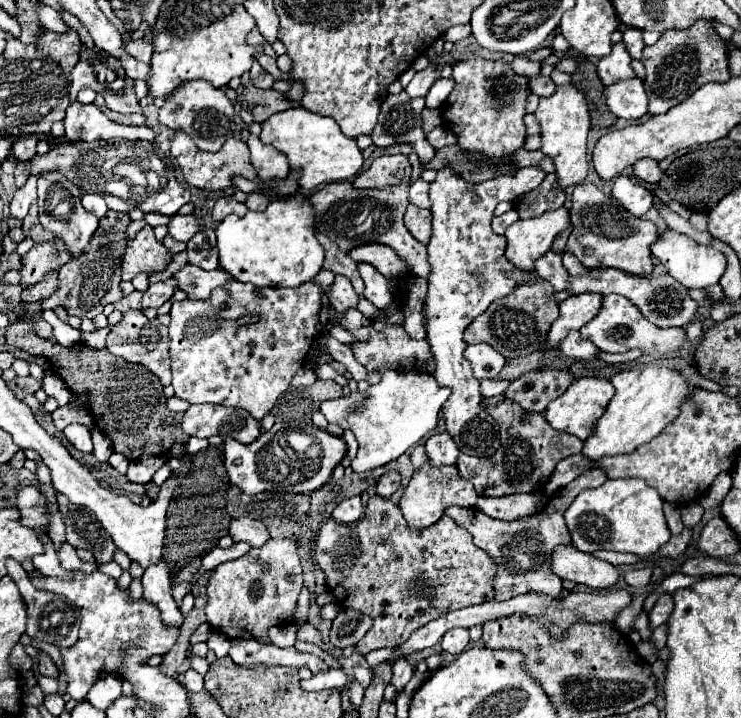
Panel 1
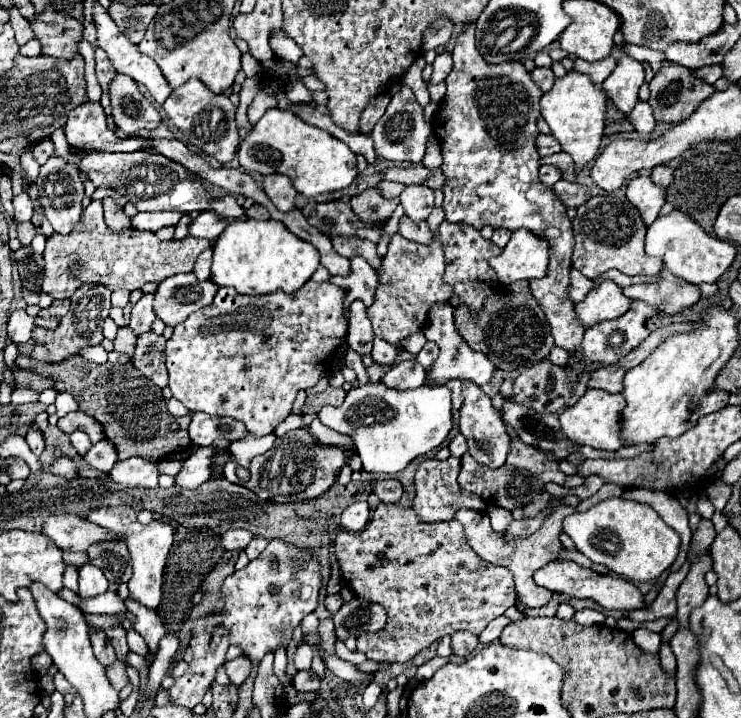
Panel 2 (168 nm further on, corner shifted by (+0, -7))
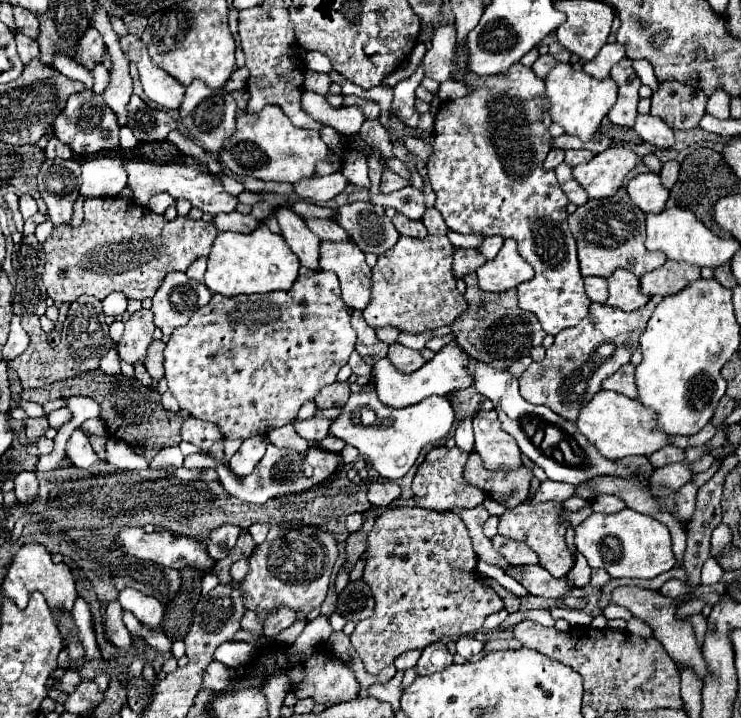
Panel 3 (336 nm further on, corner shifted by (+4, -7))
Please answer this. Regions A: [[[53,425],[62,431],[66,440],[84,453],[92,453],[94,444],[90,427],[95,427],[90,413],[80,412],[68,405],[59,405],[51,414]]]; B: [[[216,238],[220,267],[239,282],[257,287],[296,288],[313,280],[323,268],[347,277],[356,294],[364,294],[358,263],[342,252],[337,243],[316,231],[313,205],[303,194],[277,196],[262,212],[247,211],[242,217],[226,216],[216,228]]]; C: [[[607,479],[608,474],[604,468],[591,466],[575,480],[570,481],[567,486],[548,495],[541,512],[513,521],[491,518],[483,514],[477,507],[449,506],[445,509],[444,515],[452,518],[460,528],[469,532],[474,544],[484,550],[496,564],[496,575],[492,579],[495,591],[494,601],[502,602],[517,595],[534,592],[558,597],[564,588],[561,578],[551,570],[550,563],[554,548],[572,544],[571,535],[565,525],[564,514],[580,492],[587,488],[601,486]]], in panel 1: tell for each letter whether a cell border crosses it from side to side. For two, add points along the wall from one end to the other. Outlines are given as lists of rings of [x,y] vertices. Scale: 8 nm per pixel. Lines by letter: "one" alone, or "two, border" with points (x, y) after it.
A: two, border (89, 427), (83, 423), (73, 422), (69, 423), (62, 431)
B: two, border (317, 232), (315, 236), (323, 251), (322, 267)
C: one

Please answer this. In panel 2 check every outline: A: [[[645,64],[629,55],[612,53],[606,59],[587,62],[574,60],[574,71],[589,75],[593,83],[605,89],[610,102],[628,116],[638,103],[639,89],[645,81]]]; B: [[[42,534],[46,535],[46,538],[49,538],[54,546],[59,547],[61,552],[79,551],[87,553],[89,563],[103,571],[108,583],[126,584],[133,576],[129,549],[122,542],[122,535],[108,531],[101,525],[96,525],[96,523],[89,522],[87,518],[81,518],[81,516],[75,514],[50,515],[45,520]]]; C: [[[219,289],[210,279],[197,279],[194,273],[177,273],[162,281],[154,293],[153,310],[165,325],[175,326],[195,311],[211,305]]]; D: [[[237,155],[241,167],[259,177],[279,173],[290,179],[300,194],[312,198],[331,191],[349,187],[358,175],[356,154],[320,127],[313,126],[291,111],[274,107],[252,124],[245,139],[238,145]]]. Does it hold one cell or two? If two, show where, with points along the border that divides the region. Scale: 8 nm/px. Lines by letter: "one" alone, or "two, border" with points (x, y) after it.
A: two, border (617, 55), (614, 69), (602, 81), (601, 85)
B: two, border (121, 541), (113, 538), (104, 539), (94, 543), (85, 552)
C: one
D: one

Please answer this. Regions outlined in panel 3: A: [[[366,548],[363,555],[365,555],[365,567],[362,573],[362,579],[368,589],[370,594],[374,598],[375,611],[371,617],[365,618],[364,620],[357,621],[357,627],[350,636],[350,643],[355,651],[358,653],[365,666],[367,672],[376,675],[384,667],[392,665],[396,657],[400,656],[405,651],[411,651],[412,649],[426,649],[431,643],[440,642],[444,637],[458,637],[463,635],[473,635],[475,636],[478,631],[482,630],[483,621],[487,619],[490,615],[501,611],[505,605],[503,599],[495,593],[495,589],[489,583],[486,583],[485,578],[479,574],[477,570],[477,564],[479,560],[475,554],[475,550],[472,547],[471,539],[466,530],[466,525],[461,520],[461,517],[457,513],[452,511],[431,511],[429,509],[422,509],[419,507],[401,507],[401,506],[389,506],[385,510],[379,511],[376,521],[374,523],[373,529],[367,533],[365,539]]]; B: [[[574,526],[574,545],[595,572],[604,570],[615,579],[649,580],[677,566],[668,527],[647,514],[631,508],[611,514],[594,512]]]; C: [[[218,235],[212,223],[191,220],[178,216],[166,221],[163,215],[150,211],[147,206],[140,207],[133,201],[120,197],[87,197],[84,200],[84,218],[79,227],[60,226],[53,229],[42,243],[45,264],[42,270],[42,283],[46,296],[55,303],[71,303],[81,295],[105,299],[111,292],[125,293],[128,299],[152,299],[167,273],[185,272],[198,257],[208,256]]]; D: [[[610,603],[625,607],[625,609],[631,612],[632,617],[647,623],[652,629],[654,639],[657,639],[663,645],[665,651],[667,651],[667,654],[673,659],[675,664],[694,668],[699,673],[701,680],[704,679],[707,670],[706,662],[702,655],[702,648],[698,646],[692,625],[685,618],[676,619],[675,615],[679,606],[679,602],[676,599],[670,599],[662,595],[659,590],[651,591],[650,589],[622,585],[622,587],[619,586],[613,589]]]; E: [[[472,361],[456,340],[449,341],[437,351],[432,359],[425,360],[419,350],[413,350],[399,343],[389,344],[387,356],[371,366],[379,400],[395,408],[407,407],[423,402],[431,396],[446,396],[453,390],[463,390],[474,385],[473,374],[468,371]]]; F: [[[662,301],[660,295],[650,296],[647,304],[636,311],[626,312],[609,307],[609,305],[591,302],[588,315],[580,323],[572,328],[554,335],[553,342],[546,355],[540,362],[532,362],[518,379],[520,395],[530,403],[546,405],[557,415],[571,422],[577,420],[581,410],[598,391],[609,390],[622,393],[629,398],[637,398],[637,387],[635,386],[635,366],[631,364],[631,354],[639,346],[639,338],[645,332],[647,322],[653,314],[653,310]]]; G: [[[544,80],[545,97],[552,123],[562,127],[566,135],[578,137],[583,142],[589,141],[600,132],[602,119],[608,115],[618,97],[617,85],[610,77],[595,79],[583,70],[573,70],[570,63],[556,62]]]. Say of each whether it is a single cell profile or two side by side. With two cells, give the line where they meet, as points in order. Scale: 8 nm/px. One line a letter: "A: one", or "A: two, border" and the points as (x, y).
A: one
B: one
C: one
D: one
E: two, border (385, 359), (401, 372), (407, 373), (410, 373), (426, 362)
F: two, border (630, 362), (626, 362), (612, 375), (609, 375), (601, 383), (602, 389)
G: one

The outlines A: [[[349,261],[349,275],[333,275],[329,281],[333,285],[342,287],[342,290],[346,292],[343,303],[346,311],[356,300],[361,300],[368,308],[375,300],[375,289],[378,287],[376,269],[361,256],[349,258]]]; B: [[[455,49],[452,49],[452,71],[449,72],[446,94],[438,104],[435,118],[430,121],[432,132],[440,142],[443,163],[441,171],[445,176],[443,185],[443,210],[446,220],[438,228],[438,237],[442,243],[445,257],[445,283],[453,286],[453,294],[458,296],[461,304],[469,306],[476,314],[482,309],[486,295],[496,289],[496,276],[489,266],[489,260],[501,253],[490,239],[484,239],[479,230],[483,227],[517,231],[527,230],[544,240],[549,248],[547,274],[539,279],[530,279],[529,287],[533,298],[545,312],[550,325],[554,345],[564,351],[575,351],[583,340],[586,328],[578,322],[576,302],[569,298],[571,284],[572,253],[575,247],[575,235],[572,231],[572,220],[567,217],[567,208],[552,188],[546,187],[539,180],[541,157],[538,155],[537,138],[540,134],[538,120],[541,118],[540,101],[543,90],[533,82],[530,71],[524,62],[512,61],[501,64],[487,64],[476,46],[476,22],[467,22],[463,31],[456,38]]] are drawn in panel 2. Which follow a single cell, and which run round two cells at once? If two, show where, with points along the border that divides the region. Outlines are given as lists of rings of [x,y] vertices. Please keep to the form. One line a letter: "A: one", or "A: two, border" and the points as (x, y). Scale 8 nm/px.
A: one
B: two, border (446, 220), (455, 223), (465, 223), (478, 230)

